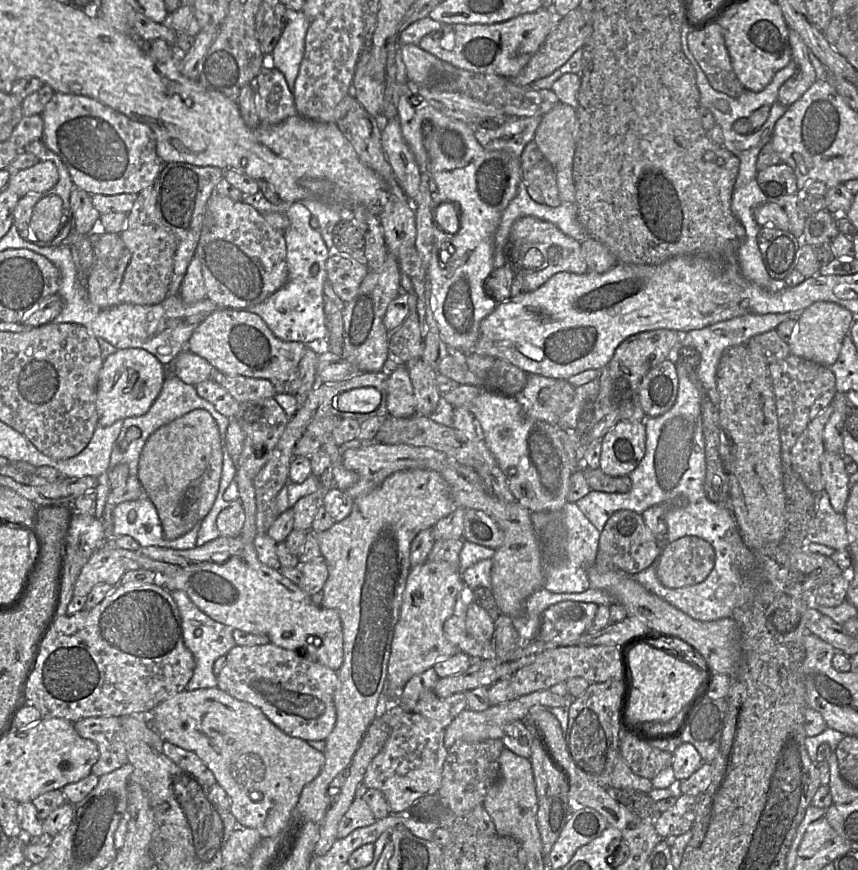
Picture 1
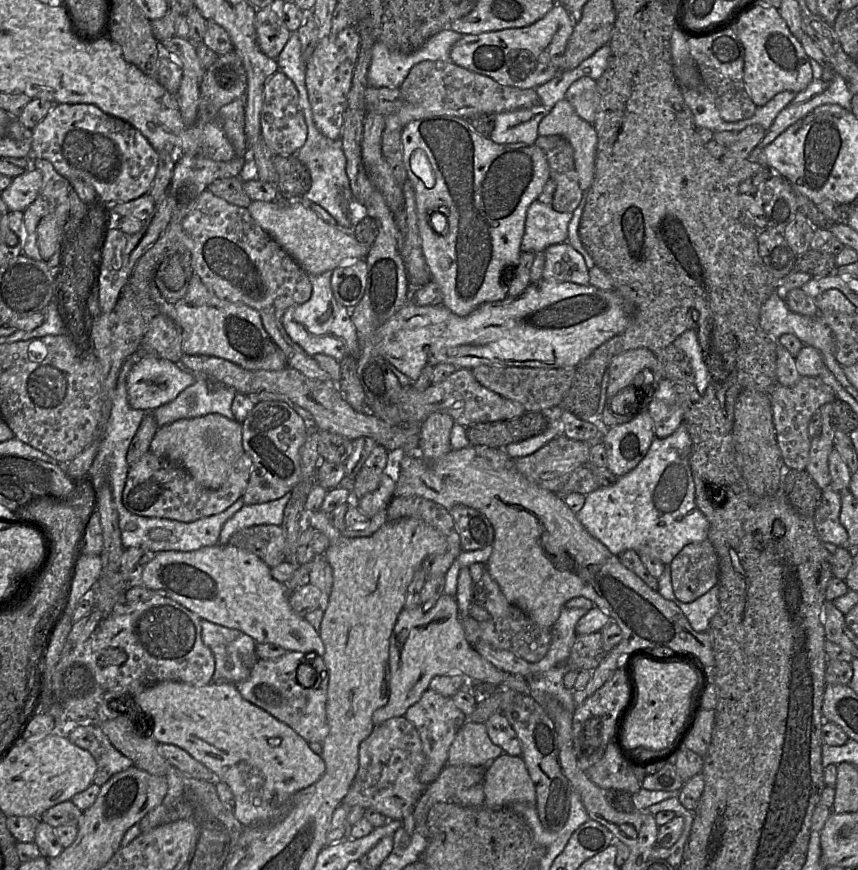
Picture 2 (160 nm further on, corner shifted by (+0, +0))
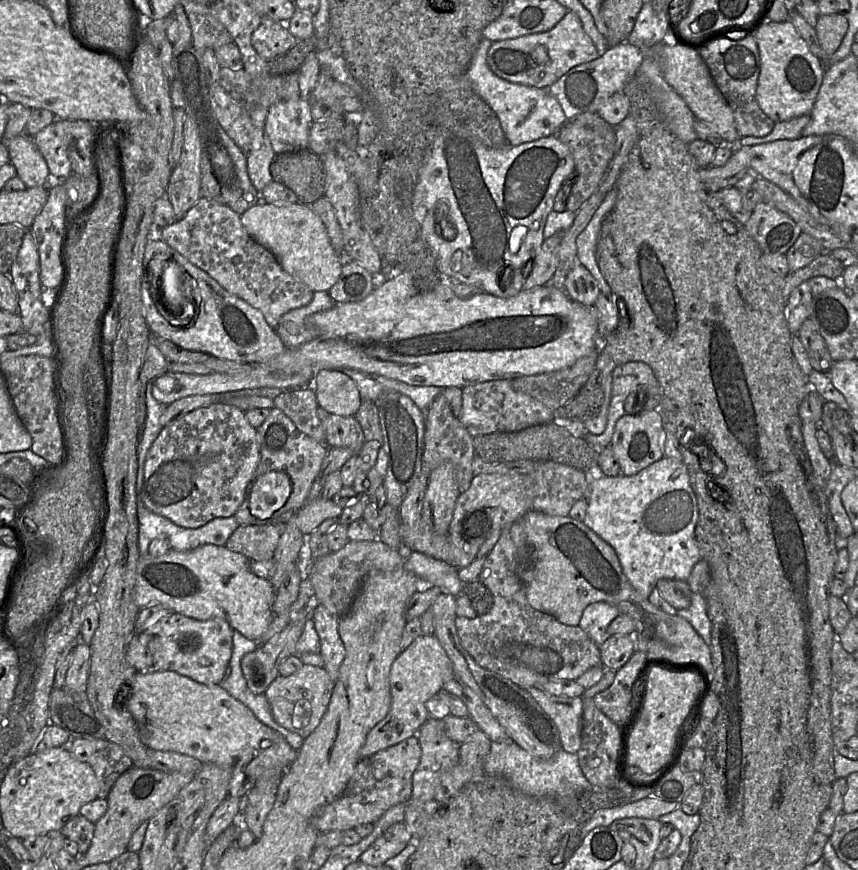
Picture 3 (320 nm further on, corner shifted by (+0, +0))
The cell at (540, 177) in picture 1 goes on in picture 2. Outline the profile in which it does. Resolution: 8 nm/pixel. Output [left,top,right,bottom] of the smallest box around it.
[534,135,583,212]

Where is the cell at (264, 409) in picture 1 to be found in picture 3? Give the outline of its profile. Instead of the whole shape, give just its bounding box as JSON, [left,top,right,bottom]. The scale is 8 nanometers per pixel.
[234,408,328,525]

